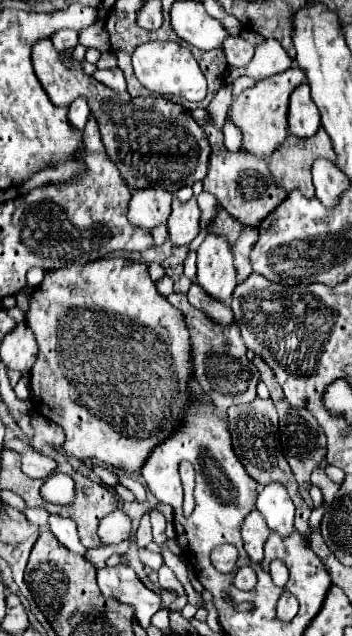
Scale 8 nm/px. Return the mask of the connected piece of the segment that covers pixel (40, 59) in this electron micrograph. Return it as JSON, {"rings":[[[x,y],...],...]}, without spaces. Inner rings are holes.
{"rings":[[[50,37],[34,43],[32,65],[38,81],[54,105],[66,107],[78,95],[88,99],[90,109],[98,121],[104,147],[132,189],[162,187],[170,193],[176,193],[180,187],[190,187],[192,183],[206,177],[210,145],[204,129],[192,121],[190,111],[182,105],[158,95],[130,97],[128,93],[112,91],[94,77],[88,77],[82,71],[82,61],[78,61],[70,51],[58,51]],[[64,59],[70,59],[74,67],[64,67]]]}

